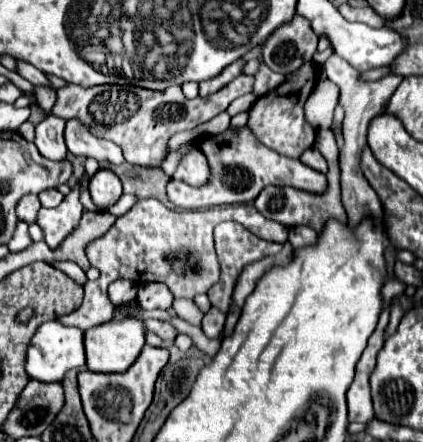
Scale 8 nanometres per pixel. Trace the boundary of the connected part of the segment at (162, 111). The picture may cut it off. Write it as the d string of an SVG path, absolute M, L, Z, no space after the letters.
M239 74L233 82L229 82L219 92L207 98L197 96L189 100L183 94L181 86L169 86L157 92L157 90L147 90L137 86L113 86L113 84L83 88L67 82L63 88L57 90L57 102L51 108L51 114L61 116L65 120L77 118L91 134L117 142L129 164L159 170L163 160L167 158L167 144L173 134L181 130L191 130L203 122L209 122L219 112L227 110L227 106L235 98L249 94L251 88L253 88L253 76Z

